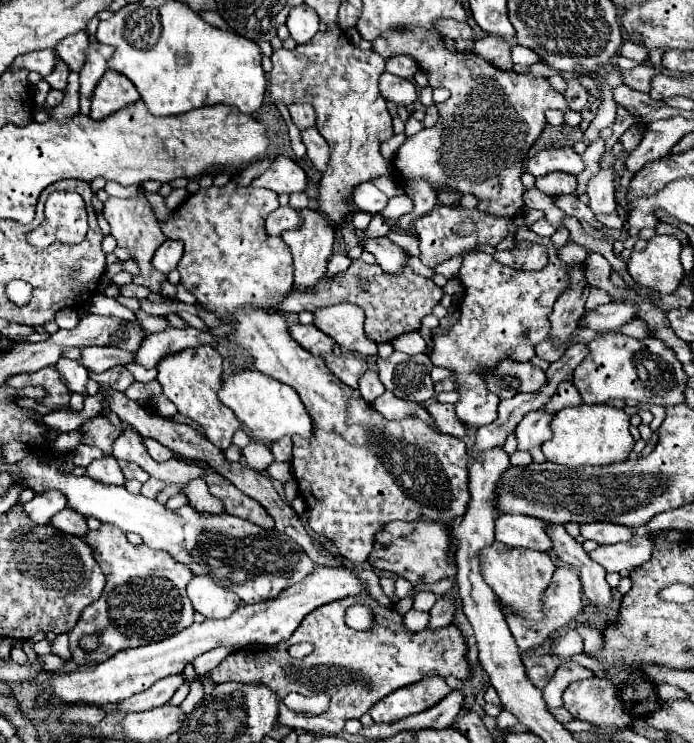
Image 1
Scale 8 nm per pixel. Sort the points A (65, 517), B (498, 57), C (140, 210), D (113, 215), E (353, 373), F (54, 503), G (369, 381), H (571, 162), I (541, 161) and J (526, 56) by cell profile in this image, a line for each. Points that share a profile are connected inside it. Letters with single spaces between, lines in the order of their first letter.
A
B
C D
E
F
G
H I
J

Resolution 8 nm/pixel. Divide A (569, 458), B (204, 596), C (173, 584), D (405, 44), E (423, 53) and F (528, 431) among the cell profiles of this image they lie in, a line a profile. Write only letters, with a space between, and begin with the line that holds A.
A
B
C
D E
F

